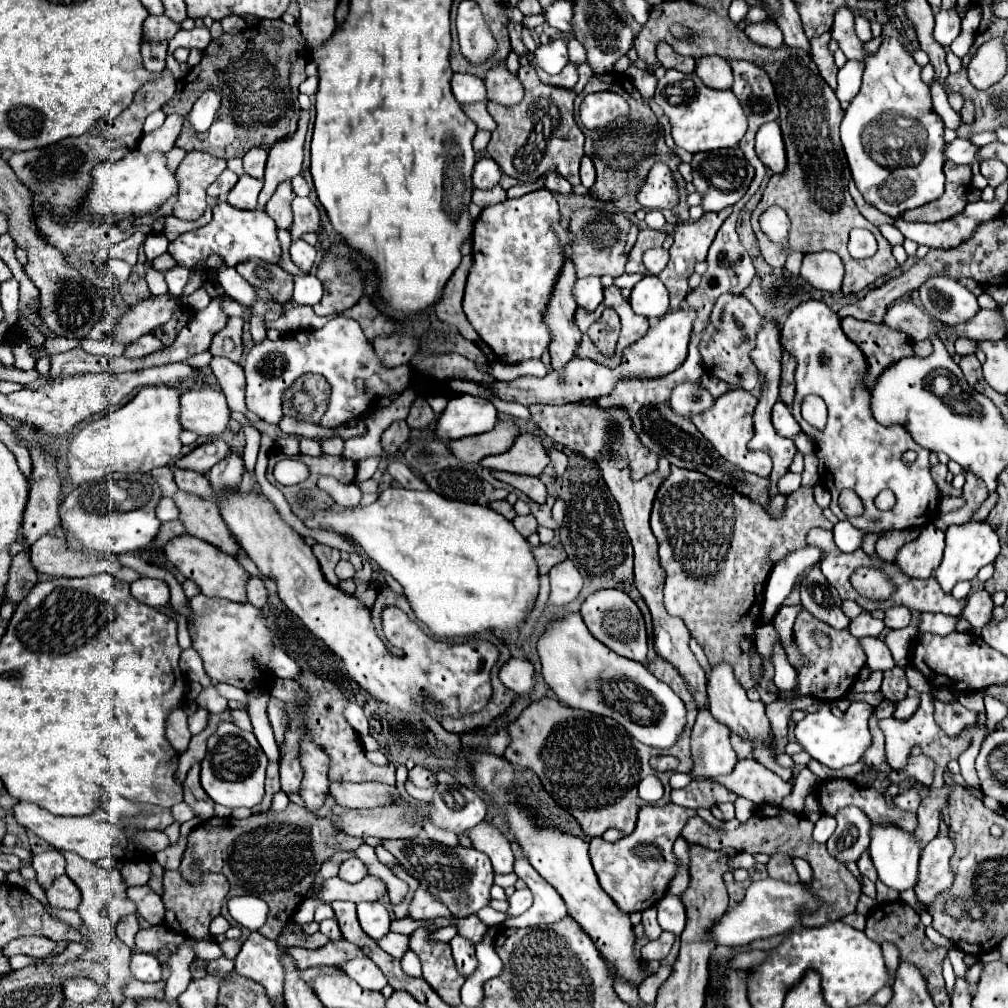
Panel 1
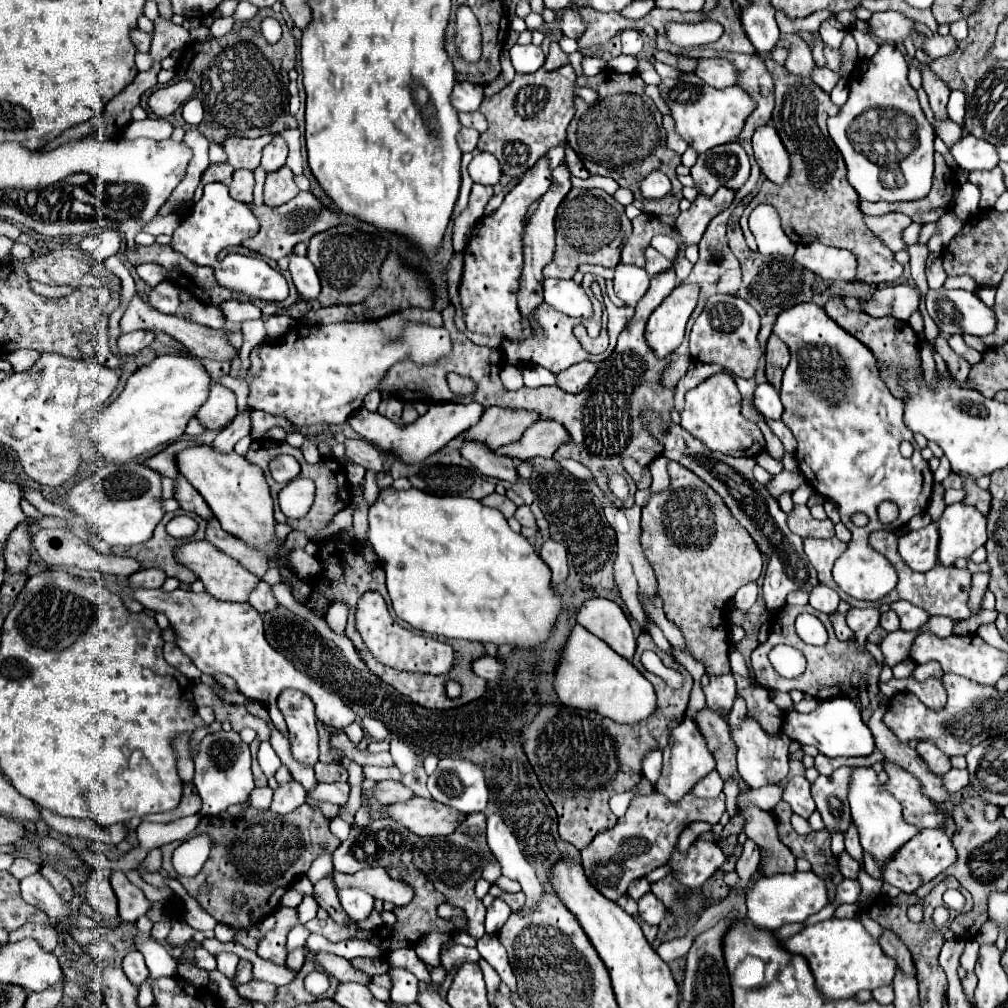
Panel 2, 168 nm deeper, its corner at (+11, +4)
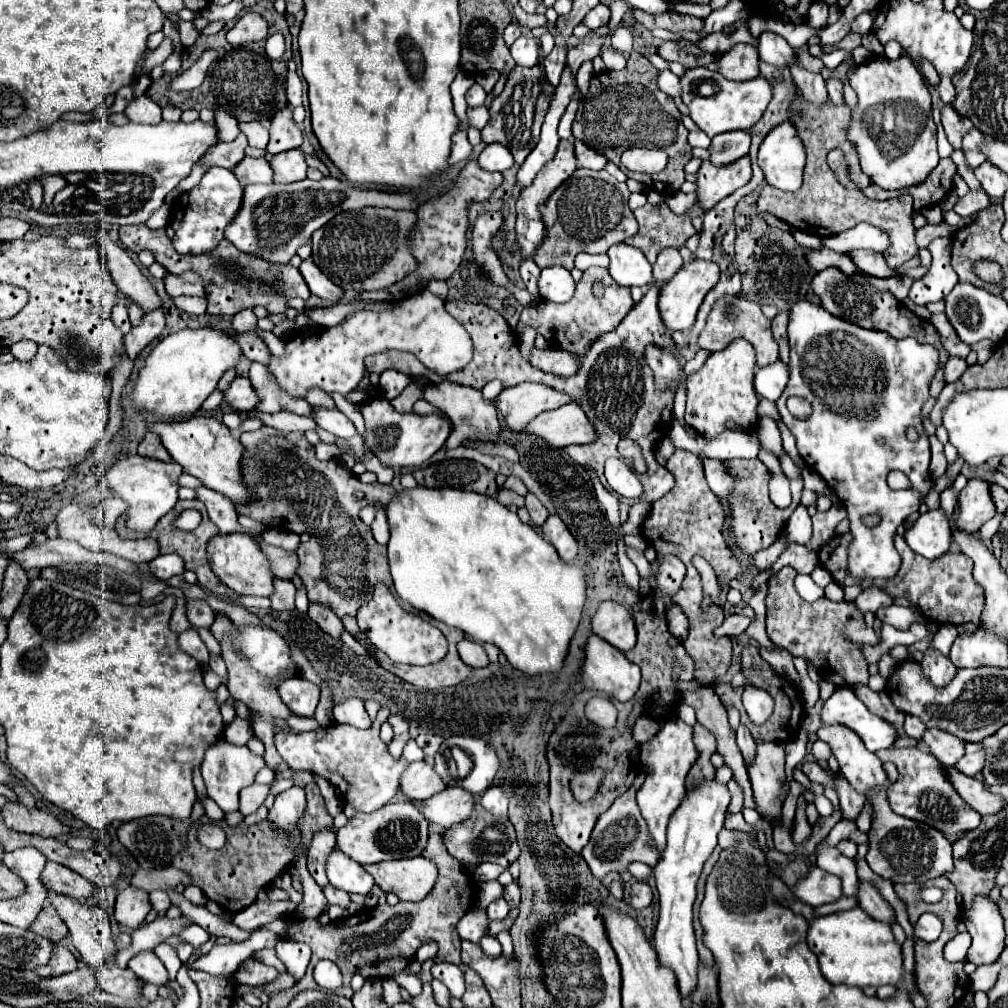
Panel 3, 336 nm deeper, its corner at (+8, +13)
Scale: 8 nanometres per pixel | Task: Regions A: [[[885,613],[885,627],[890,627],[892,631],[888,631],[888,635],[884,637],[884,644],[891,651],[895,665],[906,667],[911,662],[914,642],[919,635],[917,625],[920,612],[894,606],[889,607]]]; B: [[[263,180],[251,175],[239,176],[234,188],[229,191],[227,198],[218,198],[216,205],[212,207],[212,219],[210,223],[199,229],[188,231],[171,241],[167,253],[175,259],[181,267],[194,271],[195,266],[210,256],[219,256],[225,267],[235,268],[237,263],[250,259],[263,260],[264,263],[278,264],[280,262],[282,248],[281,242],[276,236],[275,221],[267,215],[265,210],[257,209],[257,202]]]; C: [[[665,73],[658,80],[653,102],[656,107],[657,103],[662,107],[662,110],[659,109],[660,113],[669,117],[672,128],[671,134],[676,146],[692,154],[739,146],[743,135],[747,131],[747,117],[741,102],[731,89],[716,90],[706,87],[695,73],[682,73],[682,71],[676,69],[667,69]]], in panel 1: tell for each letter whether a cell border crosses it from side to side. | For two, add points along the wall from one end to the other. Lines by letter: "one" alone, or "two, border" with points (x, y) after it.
A: two, border (911, 611), (910, 622), (906, 626), (891, 629)
B: two, border (224, 200), (239, 209), (256, 209)
C: one

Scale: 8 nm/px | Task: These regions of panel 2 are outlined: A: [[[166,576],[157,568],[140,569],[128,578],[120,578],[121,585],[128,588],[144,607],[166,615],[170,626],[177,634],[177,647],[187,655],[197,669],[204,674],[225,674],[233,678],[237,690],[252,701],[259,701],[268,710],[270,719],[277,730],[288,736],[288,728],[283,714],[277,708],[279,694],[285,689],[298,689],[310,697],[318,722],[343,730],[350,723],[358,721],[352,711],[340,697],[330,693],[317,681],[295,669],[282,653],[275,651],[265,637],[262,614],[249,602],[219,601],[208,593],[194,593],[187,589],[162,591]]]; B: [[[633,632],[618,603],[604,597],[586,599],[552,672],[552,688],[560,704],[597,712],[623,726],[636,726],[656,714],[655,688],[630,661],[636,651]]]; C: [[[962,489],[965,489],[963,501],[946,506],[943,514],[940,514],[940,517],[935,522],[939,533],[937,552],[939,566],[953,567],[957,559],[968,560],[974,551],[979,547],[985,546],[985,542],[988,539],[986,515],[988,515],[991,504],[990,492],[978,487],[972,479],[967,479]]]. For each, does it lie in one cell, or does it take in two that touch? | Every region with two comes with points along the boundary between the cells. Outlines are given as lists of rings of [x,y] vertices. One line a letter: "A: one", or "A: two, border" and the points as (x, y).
A: two, border (128, 578), (127, 582), (137, 589), (159, 589)
B: two, border (576, 624), (580, 624), (592, 634), (598, 636), (616, 652), (629, 660)
C: two, border (962, 503), (971, 504), (985, 515)

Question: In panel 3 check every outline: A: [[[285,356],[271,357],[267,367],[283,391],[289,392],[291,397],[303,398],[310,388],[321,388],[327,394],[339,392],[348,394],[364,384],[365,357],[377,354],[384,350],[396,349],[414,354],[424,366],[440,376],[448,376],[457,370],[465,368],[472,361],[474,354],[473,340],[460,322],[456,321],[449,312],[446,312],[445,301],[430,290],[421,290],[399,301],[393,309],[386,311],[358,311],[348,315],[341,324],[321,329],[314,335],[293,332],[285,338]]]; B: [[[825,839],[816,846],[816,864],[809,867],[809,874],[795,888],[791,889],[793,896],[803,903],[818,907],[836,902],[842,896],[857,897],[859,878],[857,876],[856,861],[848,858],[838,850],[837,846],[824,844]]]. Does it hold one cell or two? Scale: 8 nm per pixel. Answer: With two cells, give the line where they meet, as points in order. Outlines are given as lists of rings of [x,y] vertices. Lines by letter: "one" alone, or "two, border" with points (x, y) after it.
A: one
B: two, border (814, 865), (821, 869), (830, 870), (839, 877), (843, 895)

